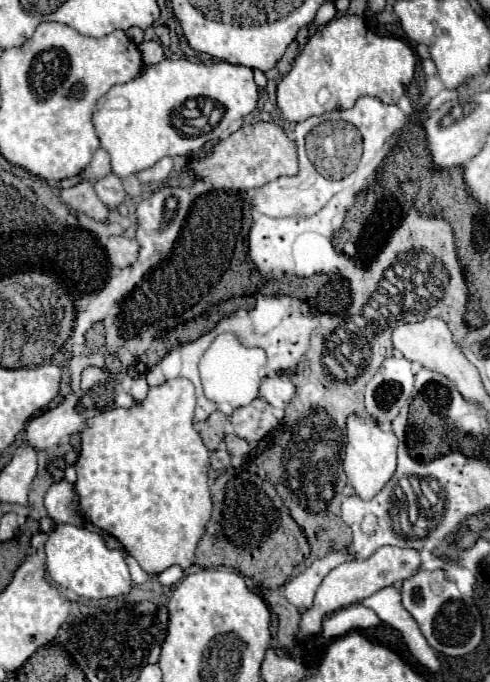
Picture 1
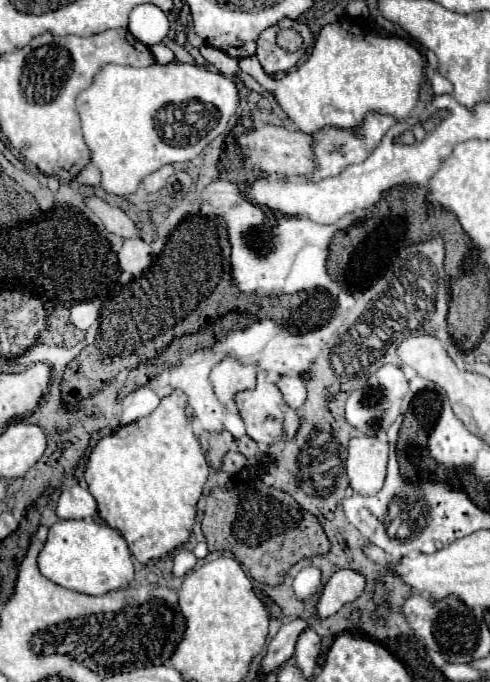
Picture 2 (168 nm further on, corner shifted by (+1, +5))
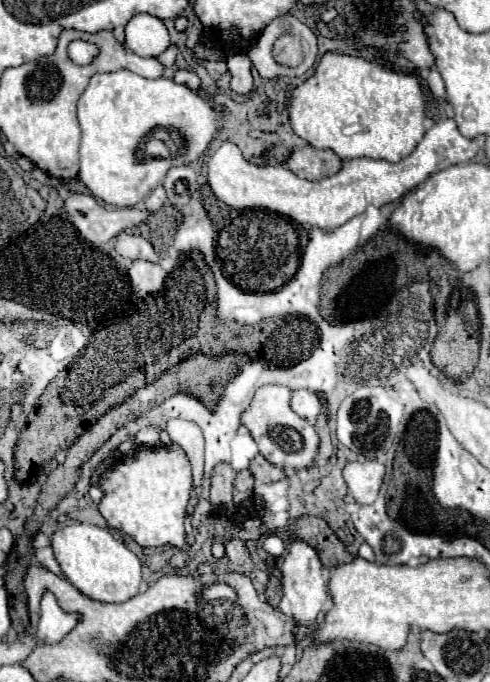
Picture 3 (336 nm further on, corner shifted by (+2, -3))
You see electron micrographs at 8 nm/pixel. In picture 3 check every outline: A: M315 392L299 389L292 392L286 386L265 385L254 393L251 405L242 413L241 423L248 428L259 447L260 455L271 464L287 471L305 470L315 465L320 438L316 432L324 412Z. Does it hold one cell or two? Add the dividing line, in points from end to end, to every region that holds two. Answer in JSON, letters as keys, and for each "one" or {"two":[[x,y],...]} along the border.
{"A":{"two":[[292,392],[289,402],[290,407],[297,414],[315,425]]}}

